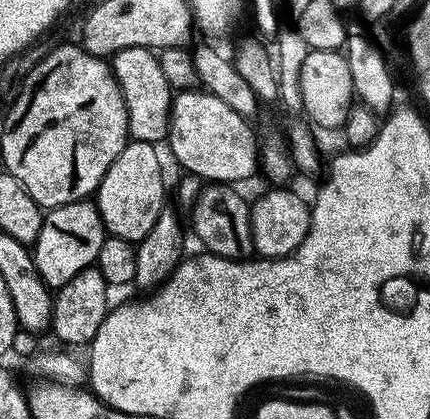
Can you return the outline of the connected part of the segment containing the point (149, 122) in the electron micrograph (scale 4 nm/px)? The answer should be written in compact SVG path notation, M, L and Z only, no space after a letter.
M132 45L113 54L111 68L127 107L130 138L135 141L164 142L169 131L171 90L167 79L163 79L163 71L159 71L157 53L142 45Z

